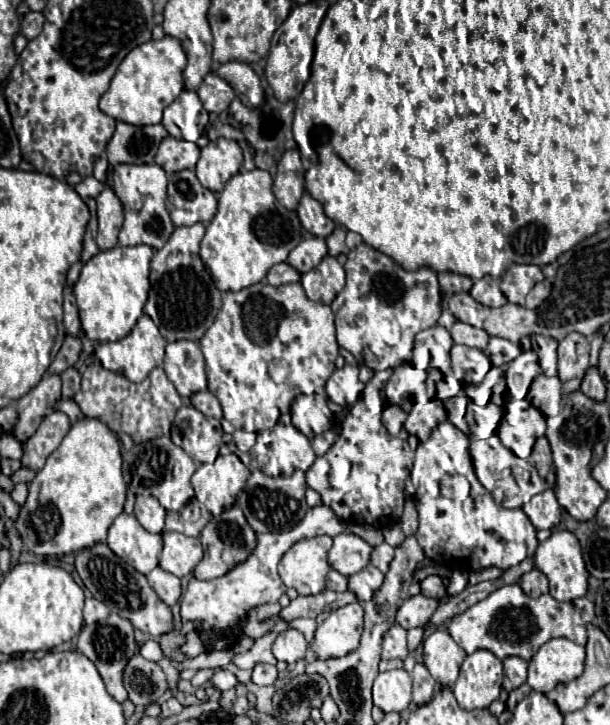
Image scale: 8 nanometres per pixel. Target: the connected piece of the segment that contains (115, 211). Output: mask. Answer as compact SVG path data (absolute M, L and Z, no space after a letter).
M105 188L97 196L97 218L99 218L97 246L101 250L115 248L119 228L123 224L123 208L121 208L121 202L117 200L117 196L111 188Z

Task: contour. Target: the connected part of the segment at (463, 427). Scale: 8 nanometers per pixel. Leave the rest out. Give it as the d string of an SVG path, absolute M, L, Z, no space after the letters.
M465 392L445 400L445 410L447 410L447 420L457 426L463 434L469 434L469 428L467 428L467 422L465 422L465 408L467 408L467 402L469 398L465 396Z

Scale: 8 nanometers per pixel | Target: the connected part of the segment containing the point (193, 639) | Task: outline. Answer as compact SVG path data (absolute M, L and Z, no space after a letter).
M189 632L189 634L185 636L185 642L179 646L179 650L181 650L181 654L185 654L185 656L191 660L191 658L197 658L205 648L203 648L203 644L201 644L199 634L197 634L197 632Z

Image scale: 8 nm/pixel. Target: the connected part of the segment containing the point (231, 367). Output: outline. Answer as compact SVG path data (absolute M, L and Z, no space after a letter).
M257 282L241 292L225 292L223 306L213 326L199 340L207 362L209 392L213 392L221 402L223 418L227 418L235 428L261 432L277 424L279 409L283 413L289 411L298 394L325 393L325 382L333 374L335 358L339 354L333 318L331 308L327 304L311 302L299 282L277 288L267 282Z

